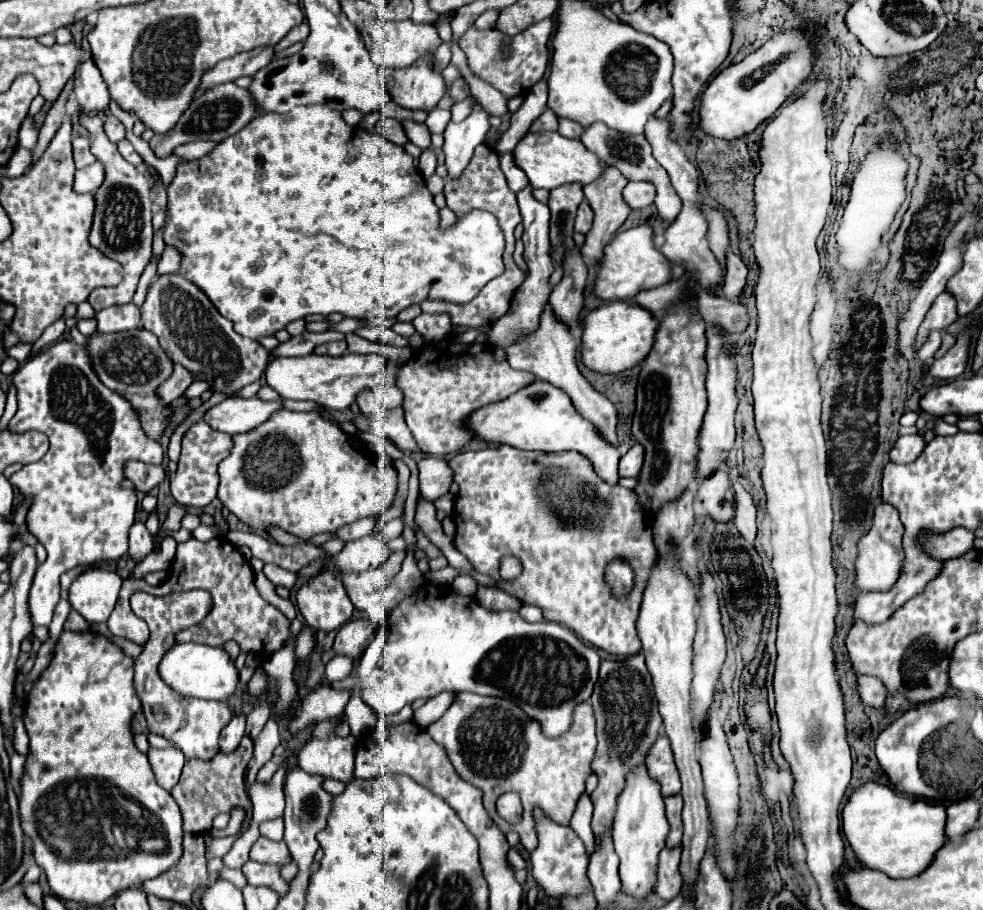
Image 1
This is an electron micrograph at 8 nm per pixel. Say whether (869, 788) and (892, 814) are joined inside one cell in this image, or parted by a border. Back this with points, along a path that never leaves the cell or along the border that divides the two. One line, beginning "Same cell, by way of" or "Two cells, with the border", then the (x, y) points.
Same cell, by way of (889, 808)

